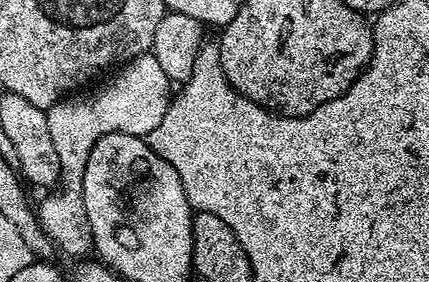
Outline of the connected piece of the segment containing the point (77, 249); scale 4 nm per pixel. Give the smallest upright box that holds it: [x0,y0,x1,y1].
[37,54,173,258]

